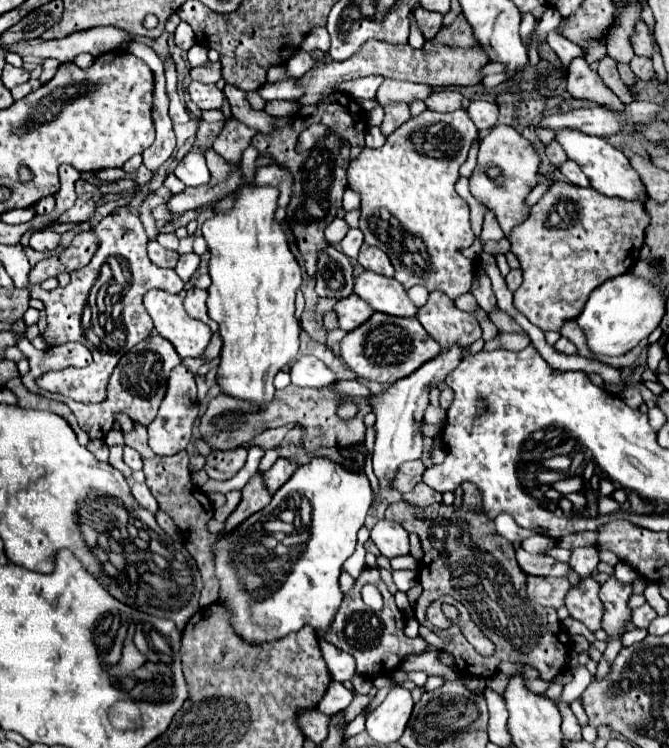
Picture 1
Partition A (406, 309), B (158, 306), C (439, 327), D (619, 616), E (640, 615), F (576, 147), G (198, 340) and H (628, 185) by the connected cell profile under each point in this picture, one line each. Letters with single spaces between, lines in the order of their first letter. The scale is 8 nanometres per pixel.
A
B G
C
D
E
F H

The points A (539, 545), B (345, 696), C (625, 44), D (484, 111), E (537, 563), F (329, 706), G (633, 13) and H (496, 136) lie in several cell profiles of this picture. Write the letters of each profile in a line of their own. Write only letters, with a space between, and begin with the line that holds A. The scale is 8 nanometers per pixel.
A
B F
C G
D
E
H

